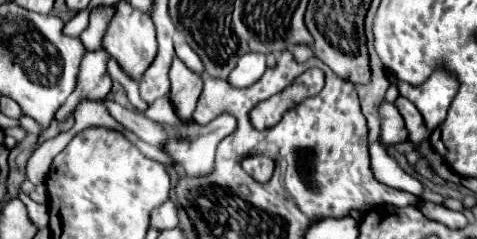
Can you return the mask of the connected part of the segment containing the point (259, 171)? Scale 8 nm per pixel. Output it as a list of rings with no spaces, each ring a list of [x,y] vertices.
[[[246,156],[242,162],[240,162],[242,170],[248,172],[254,180],[258,182],[268,182],[272,178],[272,172],[274,172],[274,162],[266,156]]]

